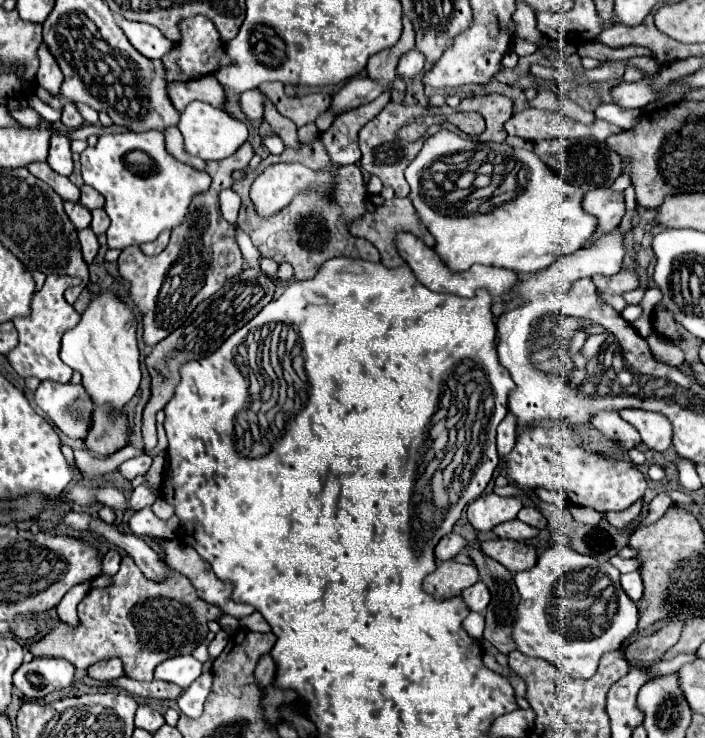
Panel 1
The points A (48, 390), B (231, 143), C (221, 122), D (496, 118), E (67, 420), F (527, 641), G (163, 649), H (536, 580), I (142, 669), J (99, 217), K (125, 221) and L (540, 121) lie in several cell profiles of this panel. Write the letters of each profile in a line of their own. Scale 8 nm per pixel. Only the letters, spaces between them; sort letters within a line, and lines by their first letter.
A E
B C
D
F H
G I
J
K
L

